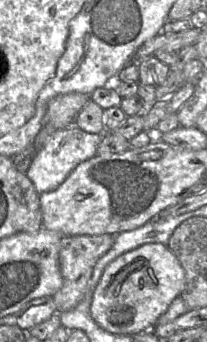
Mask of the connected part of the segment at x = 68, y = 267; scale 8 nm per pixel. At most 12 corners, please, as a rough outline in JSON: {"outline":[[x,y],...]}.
{"outline":[[116,235],[63,237],[56,313],[84,298],[97,261]]}

